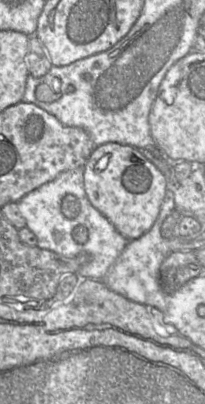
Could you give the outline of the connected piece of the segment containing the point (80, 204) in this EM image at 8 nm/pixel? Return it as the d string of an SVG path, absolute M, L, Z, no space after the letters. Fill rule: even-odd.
M83 168L65 171L54 180L29 192L19 200L18 209L26 221L26 227L35 234L37 247L67 258L88 256L88 261L77 271L81 279L102 280L130 241L90 203L84 190ZM80 225L88 230L88 240L83 244L77 243L72 236L73 229Z

